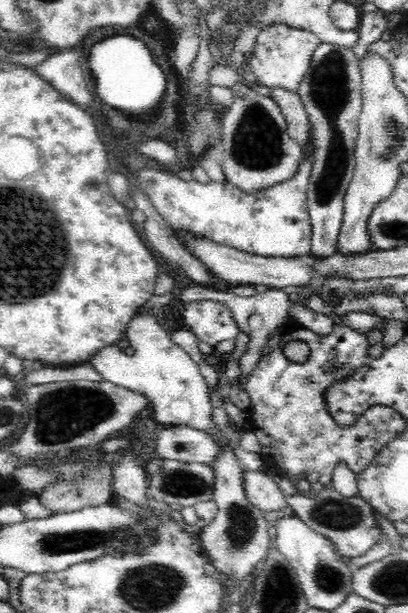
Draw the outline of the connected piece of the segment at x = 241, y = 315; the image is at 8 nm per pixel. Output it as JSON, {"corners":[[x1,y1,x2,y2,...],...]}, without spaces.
{"corners":[[198,285,194,287,185,288,180,296,176,297,180,300,182,304,189,302,194,302,198,300,217,300,218,302,223,302,232,311,232,317,238,323,238,327,242,332,246,332,251,339,247,344,246,352,241,356,239,360,239,367,241,374,250,374,256,365,261,361,262,348,268,345,269,334,275,332,282,324,286,324,289,316,290,297,288,297,288,292,285,289,276,288,258,288,257,293,253,296,238,296,235,293,215,289,214,287,205,287,204,285]]}

